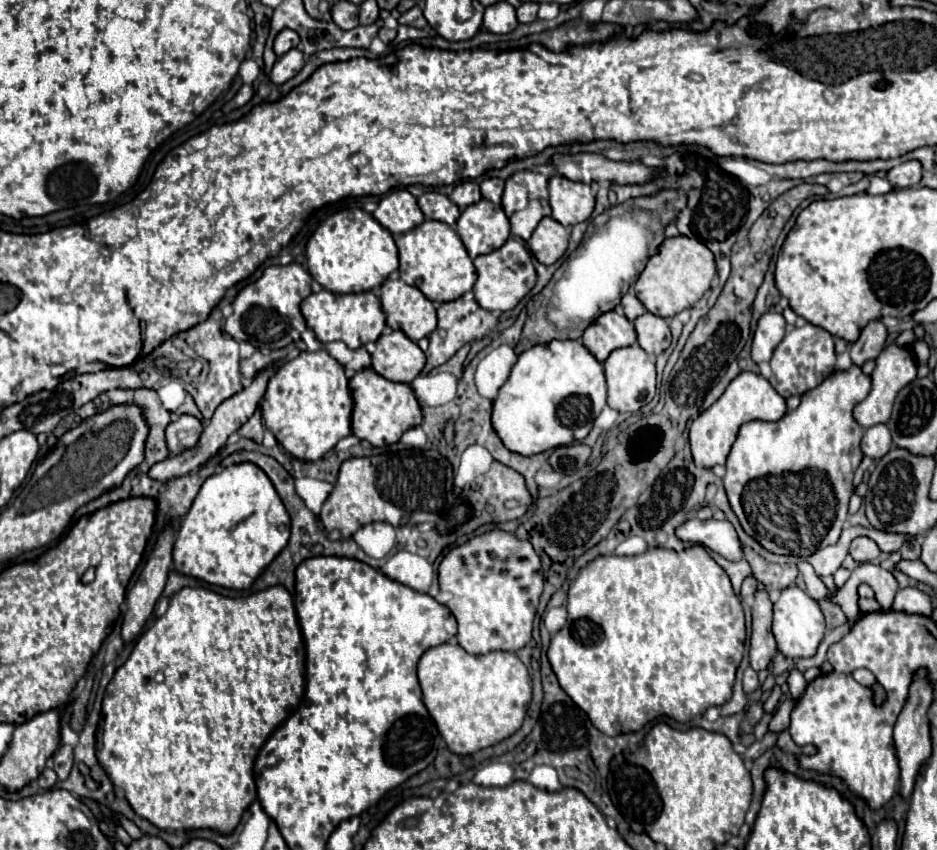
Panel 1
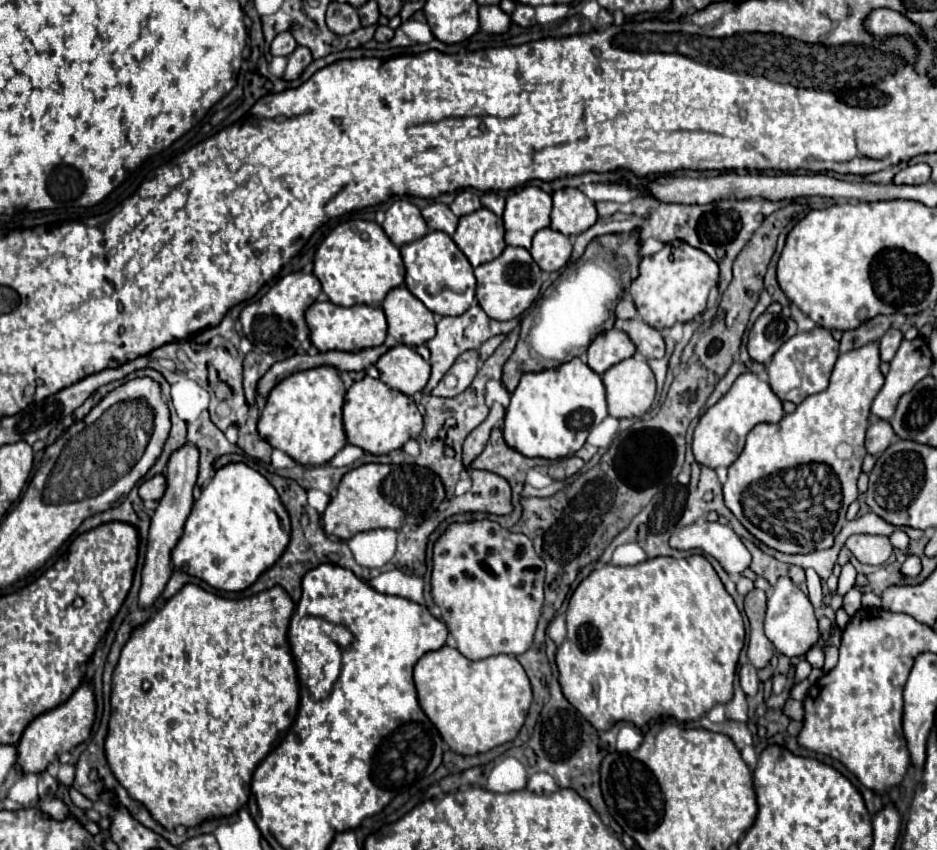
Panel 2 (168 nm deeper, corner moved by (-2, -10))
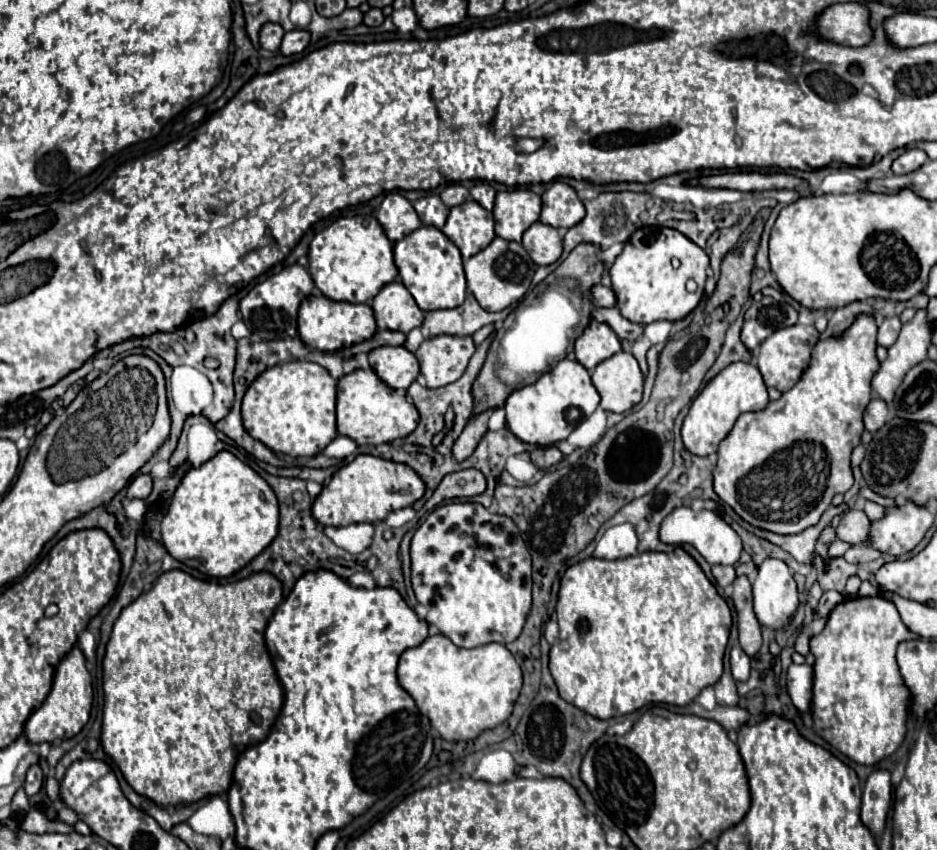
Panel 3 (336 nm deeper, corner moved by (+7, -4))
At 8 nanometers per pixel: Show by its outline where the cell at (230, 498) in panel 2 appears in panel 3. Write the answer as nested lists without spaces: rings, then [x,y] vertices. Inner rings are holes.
[[[221,451],[181,479],[161,521],[161,541],[177,561],[221,579],[237,573],[269,547],[277,525],[279,507],[273,489],[233,453]]]

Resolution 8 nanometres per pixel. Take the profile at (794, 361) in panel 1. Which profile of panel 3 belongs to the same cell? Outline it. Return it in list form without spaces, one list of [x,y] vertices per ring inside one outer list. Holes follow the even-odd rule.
[[[791,325],[785,329],[777,329],[771,337],[767,337],[761,343],[759,357],[757,357],[757,367],[763,375],[763,381],[767,387],[775,387],[781,393],[789,391],[809,369],[811,365],[811,351],[819,341],[819,331],[813,325]]]

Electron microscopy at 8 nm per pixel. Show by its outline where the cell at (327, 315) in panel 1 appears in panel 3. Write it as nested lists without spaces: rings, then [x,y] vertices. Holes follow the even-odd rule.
[[[307,297],[299,307],[299,335],[305,345],[317,351],[337,351],[345,345],[367,341],[377,331],[373,309],[367,303],[341,303],[327,297]]]

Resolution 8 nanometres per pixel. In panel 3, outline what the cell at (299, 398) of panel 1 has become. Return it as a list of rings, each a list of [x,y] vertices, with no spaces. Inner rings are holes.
[[[287,361],[275,365],[261,373],[247,389],[243,397],[243,425],[249,429],[249,435],[277,453],[287,453],[291,457],[313,457],[319,455],[335,437],[335,389],[337,381],[329,375],[329,371],[311,361]]]

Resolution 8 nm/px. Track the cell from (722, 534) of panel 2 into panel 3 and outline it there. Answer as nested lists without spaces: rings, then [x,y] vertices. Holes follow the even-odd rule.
[[[689,507],[675,509],[661,523],[659,539],[663,543],[671,543],[671,545],[683,545],[683,543],[693,545],[707,559],[707,563],[711,563],[711,565],[735,565],[739,561],[739,555],[741,555],[739,535],[721,517],[717,517],[713,511],[707,511],[707,509],[703,509],[699,513],[695,513]]]

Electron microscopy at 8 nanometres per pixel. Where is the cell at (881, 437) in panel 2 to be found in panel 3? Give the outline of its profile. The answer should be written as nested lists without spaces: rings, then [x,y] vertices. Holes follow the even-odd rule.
[[[873,397],[871,403],[869,403],[867,409],[865,409],[863,425],[865,425],[865,429],[867,429],[869,433],[875,433],[875,431],[879,431],[879,429],[885,425],[887,417],[889,417],[889,409],[887,409],[885,401],[881,401],[879,397]]]

